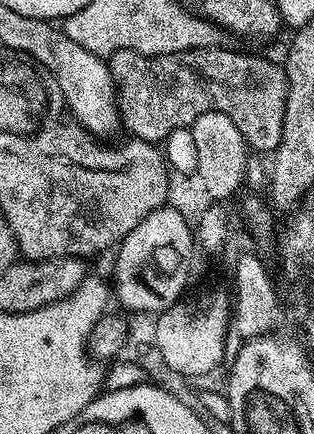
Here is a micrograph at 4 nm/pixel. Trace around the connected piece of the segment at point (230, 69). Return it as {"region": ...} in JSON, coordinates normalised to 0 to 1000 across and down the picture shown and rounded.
{"region":[[[720,106],[599,113],[589,120],[462,129],[417,113],[382,113],[344,131],[347,168],[373,200],[373,235],[385,251],[385,281],[411,309],[455,309],[478,327],[519,327],[548,302],[599,295],[650,258],[723,263],[761,290],[780,329],[809,353],[866,355],[889,336],[901,309],[901,244],[914,235],[908,159],[869,138],[831,129],[790,129],[780,120],[739,120]]]}

